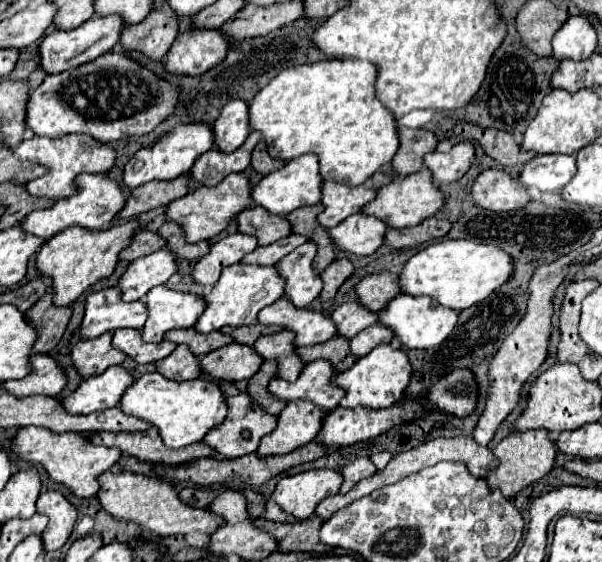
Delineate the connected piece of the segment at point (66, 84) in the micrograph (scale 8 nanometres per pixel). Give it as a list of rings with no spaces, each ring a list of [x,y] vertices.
[[[105,53],[77,69],[47,75],[29,95],[25,125],[39,137],[59,139],[69,133],[83,133],[105,143],[153,131],[173,113],[175,105],[177,89],[171,83],[161,81],[123,53]]]

